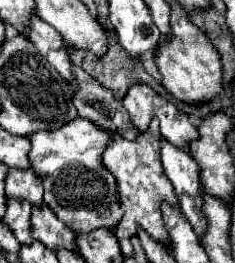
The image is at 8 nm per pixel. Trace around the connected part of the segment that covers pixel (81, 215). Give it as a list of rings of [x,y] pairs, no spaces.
[[[78,116],[58,130],[30,134],[30,142],[30,166],[44,180],[44,200],[54,214],[74,232],[92,232],[102,226],[114,228],[114,220],[122,212],[118,212],[114,178],[102,168],[100,160],[100,152],[106,148],[106,132],[92,120]]]

